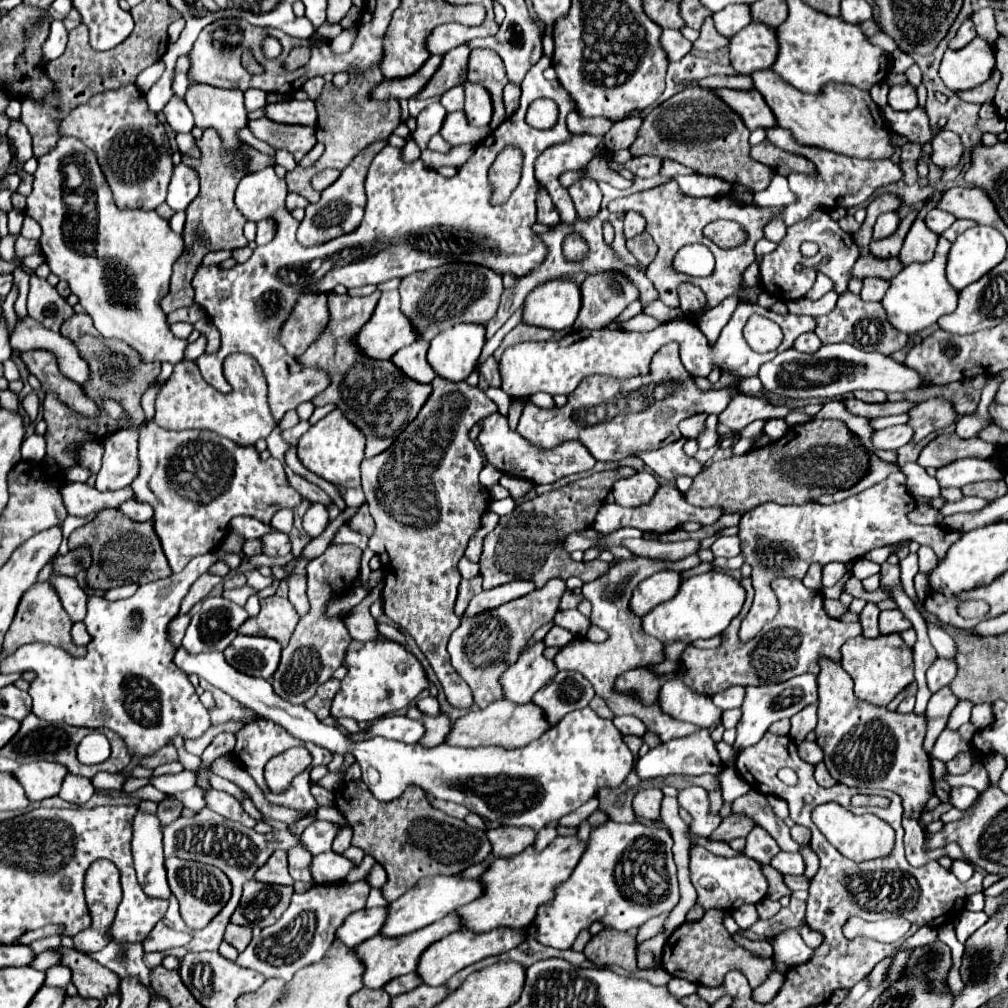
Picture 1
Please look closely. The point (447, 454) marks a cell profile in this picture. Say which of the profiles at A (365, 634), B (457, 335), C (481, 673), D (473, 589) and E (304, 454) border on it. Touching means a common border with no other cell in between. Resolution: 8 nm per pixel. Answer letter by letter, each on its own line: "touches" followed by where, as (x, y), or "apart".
A: touches (382, 588)
B: touches (448, 379)
C: touches (454, 668)
D: touches (455, 601)
E: touches (360, 472)

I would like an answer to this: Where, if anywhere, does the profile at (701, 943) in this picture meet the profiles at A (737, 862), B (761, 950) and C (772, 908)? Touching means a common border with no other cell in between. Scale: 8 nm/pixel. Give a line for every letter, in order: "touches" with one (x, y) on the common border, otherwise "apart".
A: touches (714, 909)
B: touches (748, 949)
C: apart

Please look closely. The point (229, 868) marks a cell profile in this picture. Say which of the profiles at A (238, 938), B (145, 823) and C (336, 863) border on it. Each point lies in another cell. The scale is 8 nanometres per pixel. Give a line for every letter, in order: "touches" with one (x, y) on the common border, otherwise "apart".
A: touches (224, 931)
B: touches (162, 843)
C: apart

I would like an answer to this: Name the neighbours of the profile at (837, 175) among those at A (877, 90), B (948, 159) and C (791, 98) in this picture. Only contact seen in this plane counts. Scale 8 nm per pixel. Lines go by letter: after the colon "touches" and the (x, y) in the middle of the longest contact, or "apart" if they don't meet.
A: apart
B: apart
C: touches (827, 149)

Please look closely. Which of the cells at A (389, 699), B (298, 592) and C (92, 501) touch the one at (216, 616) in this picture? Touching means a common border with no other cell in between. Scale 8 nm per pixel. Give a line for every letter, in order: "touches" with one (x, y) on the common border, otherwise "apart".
A: apart
B: apart
C: apart

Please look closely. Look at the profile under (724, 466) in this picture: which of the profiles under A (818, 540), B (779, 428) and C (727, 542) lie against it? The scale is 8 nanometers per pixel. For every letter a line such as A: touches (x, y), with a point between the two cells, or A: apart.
A: touches (777, 503)
B: touches (782, 436)
C: apart

